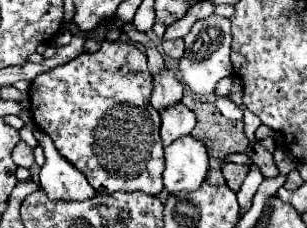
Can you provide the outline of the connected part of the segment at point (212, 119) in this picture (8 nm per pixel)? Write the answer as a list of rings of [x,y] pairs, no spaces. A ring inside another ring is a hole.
[[[185,96],[183,104],[197,116],[197,126],[191,134],[197,140],[203,140],[209,152],[207,182],[221,186],[225,184],[225,178],[221,174],[221,160],[247,148],[249,140],[243,134],[243,122],[227,120],[213,102],[203,102],[197,96]]]

